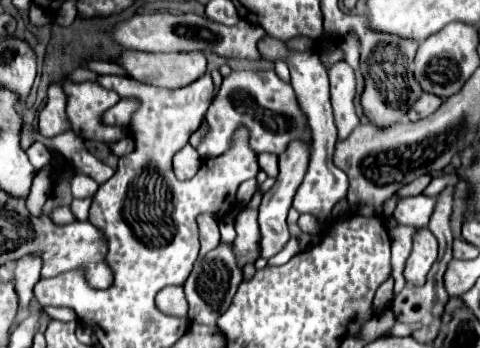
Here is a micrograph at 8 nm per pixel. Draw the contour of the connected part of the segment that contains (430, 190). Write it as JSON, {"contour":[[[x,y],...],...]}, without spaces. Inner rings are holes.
{"contour":[[[452,174],[450,178],[446,178],[446,176],[438,176],[438,178],[432,178],[432,182],[424,188],[424,194],[426,196],[436,196],[438,192],[442,192],[448,184],[452,184],[452,186],[456,186],[456,182],[458,182],[458,176],[456,174]]]}

